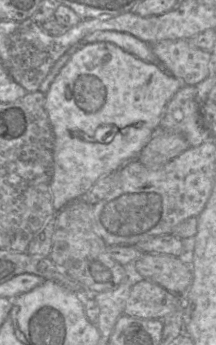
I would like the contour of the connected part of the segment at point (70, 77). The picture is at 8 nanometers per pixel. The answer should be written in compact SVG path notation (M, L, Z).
M95 42L85 45L76 51L61 69L45 94L45 109L47 111L54 134L54 166L50 189L53 198L53 207L57 211L63 209L69 203L81 199L92 186L103 176L118 171L125 163L137 159L142 149L149 143L152 137L160 130L160 123L164 115L166 105L174 94L183 86L183 83L167 72L160 64L152 64L143 61L136 56L124 51L122 48L109 42Z

